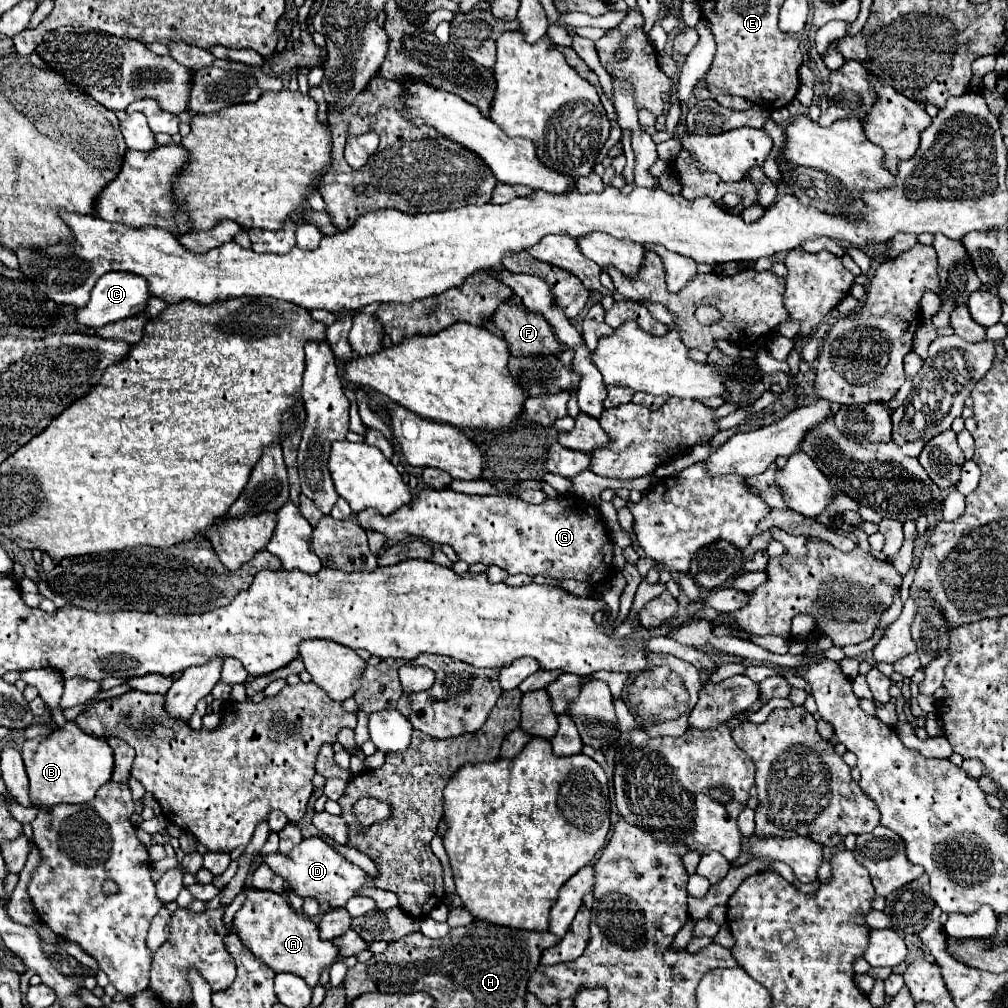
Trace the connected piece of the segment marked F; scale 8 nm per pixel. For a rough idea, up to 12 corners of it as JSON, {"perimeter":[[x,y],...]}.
{"perimeter":[[509,300],[491,322],[509,352],[561,354],[549,322]]}

